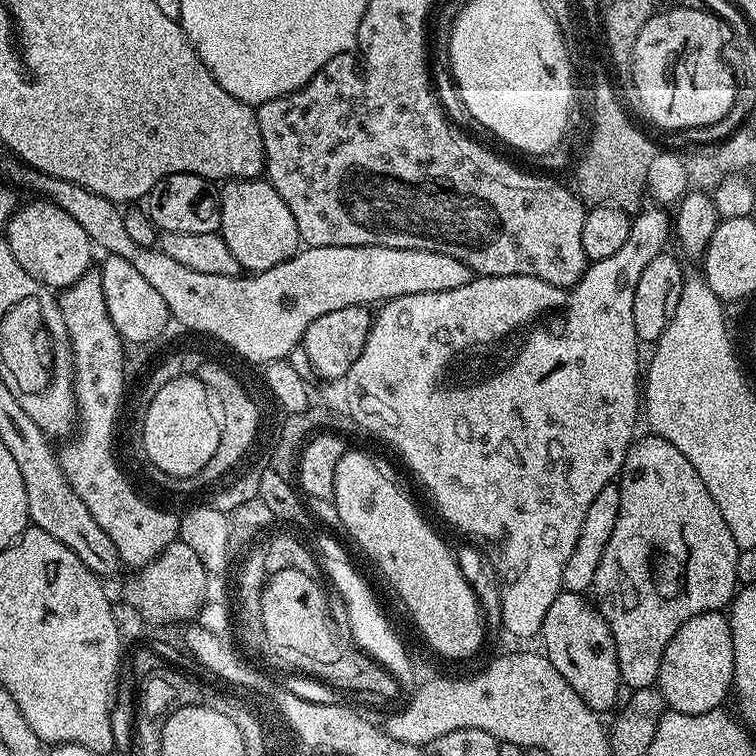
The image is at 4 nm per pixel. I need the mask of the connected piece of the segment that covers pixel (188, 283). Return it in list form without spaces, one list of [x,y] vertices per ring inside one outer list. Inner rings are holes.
[[[8,158],[4,172],[17,189],[33,188],[36,194],[66,210],[66,214],[70,214],[70,218],[74,218],[78,226],[86,230],[93,245],[99,251],[101,248],[101,253],[126,258],[126,262],[130,262],[130,266],[134,266],[134,270],[138,270],[138,274],[142,274],[142,278],[146,278],[146,282],[150,282],[150,286],[154,286],[154,290],[162,294],[162,302],[166,302],[168,315],[175,323],[177,320],[182,327],[189,328],[192,332],[213,336],[218,343],[233,348],[242,359],[257,366],[285,359],[290,350],[294,350],[303,341],[310,322],[314,322],[314,318],[322,318],[322,314],[330,314],[330,310],[343,310],[346,306],[379,306],[406,294],[438,294],[446,290],[458,290],[458,286],[466,286],[474,278],[472,268],[466,266],[466,262],[458,262],[458,258],[450,258],[450,254],[438,254],[434,250],[391,249],[390,246],[304,246],[286,262],[278,262],[278,266],[270,266],[270,270],[265,272],[238,276],[198,274],[198,270],[190,270],[187,266],[174,262],[174,258],[161,252],[159,247],[143,248],[134,242],[123,226],[123,211],[113,201],[74,182],[47,176],[15,158]]]

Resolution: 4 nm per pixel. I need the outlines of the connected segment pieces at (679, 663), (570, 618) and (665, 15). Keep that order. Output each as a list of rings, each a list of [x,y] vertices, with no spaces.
[[[723,611],[707,612],[690,618],[670,638],[666,654],[662,654],[658,687],[665,705],[673,712],[682,714],[706,714],[721,707],[733,691],[734,642]]]
[[[561,590],[558,598],[550,602],[550,610],[546,610],[538,636],[540,640],[544,639],[543,655],[547,656],[554,670],[558,670],[558,674],[570,682],[574,694],[578,694],[586,706],[601,714],[607,713],[607,708],[617,707],[622,685],[614,638],[600,609],[587,595]]]
[[[703,7],[696,8],[668,8],[665,12],[657,11],[646,22],[646,26],[642,26],[642,30],[638,34],[638,42],[634,42],[634,50],[632,51],[632,62],[630,65],[630,73],[632,72],[632,84],[636,87],[636,96],[640,99],[640,104],[644,107],[644,112],[657,124],[661,130],[675,130],[690,127],[708,127],[711,124],[719,122],[724,115],[734,106],[735,98],[735,80],[731,76],[731,70],[727,68],[724,61],[722,51],[726,43],[726,36],[720,33],[722,27],[721,21],[716,18],[711,12]]]

